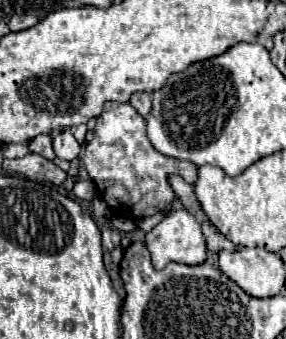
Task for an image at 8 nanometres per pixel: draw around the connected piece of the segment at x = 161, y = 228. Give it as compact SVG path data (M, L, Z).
M185 209L171 213L153 227L145 237L145 245L153 257L155 269L163 269L171 261L201 265L207 259L201 225Z

